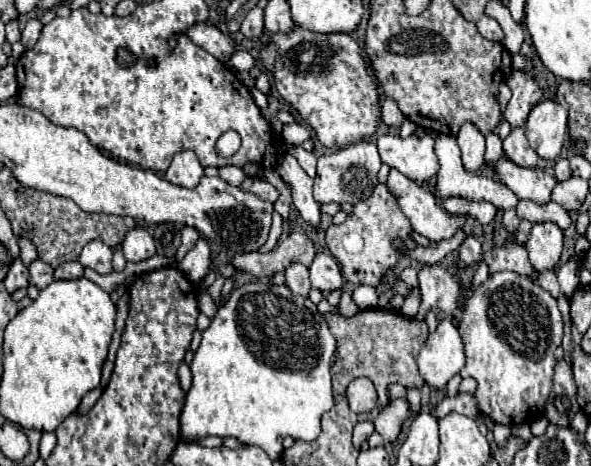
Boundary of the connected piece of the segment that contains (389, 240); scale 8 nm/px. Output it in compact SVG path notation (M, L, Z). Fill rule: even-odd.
M377 185L373 195L353 207L353 213L341 225L331 225L327 229L327 247L331 255L339 261L341 273L349 283L355 285L371 285L377 287L381 277L395 267L409 249L415 249L417 243L411 237L413 229L409 219L405 219L403 211L397 207L397 199L389 195L387 185ZM395 239L401 239L403 245L397 247Z

